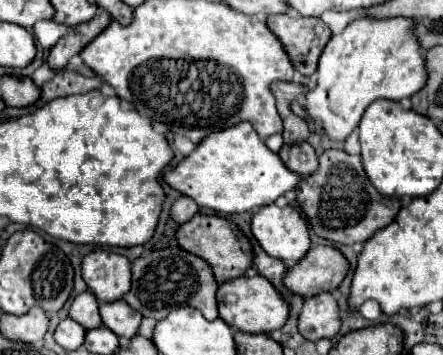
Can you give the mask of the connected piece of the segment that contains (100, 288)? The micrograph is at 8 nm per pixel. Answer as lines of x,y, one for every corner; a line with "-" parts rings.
94,250
82,258
82,278
98,302
116,302
128,292
130,260
114,252

